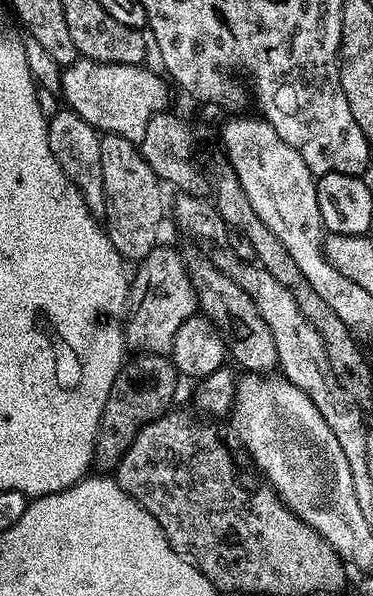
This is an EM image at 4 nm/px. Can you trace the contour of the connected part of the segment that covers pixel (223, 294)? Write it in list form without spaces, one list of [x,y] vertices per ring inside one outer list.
[[[196,256],[187,261],[188,275],[192,277],[192,285],[196,291],[196,303],[199,311],[212,321],[214,327],[224,337],[227,355],[232,356],[244,367],[245,371],[268,374],[277,367],[274,337],[270,334],[270,326],[262,322],[262,314],[258,314],[258,306],[230,279],[222,270],[212,265],[211,259]]]

